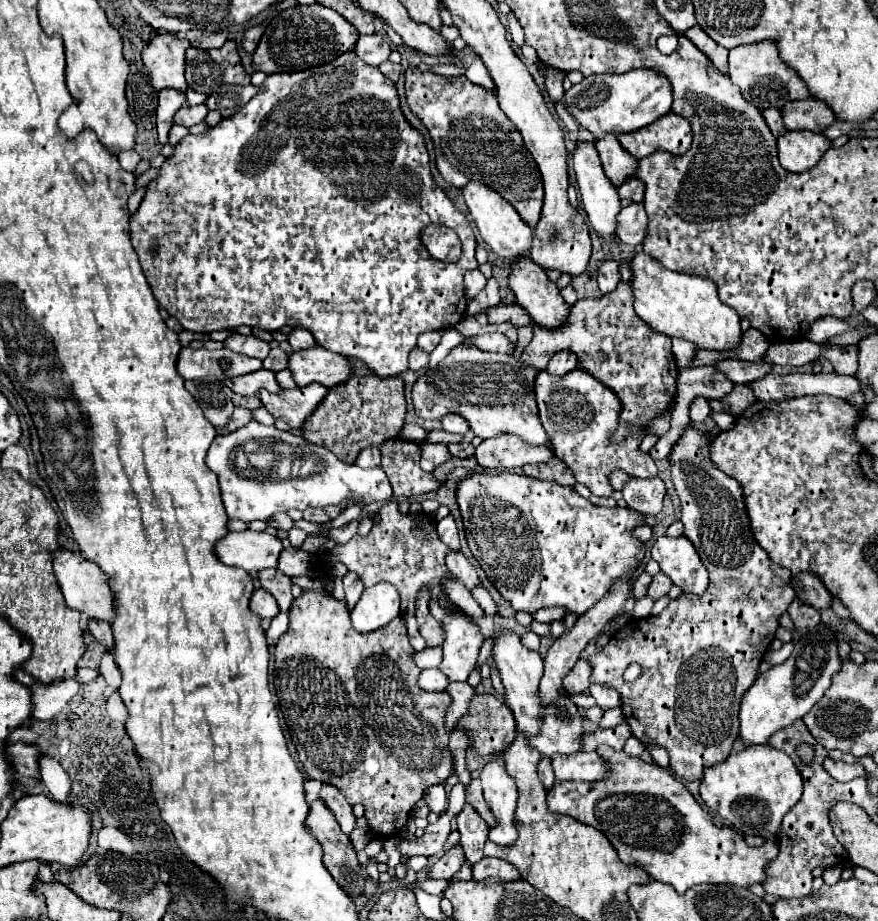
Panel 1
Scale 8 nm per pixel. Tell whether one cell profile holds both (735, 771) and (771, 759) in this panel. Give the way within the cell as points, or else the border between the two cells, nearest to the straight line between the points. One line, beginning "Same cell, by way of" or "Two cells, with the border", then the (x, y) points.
Same cell, by way of (738, 761)

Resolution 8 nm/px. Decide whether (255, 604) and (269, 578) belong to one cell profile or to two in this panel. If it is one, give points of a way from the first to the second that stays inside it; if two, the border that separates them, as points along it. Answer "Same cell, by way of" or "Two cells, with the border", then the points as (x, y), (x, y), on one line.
Two cells, with the border (261, 588), (264, 588), (265, 590), (267, 590), (267, 592), (270, 592), (275, 597), (275, 600), (279, 605), (280, 612)

